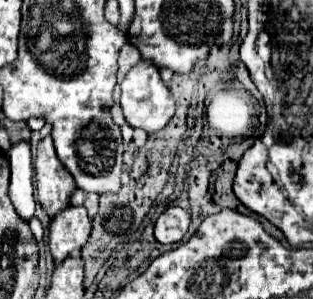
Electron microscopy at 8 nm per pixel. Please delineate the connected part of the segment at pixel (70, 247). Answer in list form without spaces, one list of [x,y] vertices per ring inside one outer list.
[[[66,207],[52,217],[48,227],[48,247],[56,263],[62,263],[68,255],[86,245],[90,237],[92,221],[86,207]]]

